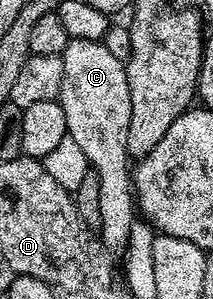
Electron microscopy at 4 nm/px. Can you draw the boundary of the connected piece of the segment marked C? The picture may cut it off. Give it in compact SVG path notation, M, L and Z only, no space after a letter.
M70 39L67 42L66 47L63 48L61 52L62 57L62 64L64 65L64 77L62 78L62 88L60 89L60 93L58 94L57 102L62 104L62 108L64 109L64 121L66 122L66 134L68 138L72 141L76 141L76 145L80 145L80 149L84 149L84 157L86 158L87 164L98 174L99 177L99 209L100 209L100 225L98 227L98 231L100 232L100 238L102 240L102 245L105 249L109 252L114 253L114 250L118 249L118 251L123 250L125 248L126 243L129 241L130 237L130 230L132 229L132 225L136 221L136 196L132 190L132 161L131 158L128 156L128 133L130 132L130 122L132 121L132 97L130 96L130 90L128 89L128 79L126 77L126 64L120 58L117 59L116 56L113 55L112 52L106 48L107 44L102 41L88 41L87 39Z

